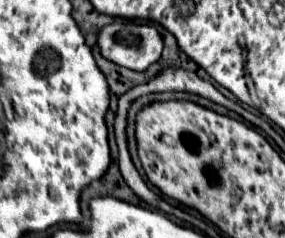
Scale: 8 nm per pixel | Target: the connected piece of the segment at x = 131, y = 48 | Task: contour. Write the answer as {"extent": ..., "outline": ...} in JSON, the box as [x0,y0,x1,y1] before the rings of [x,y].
{"extent":[100,23,164,71],"outline":[[[112,23],[100,33],[100,51],[116,65],[146,71],[162,55],[164,41],[156,27],[148,23]]]}

